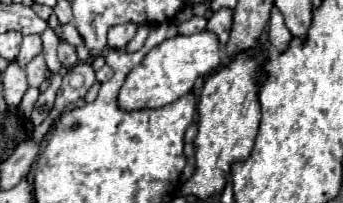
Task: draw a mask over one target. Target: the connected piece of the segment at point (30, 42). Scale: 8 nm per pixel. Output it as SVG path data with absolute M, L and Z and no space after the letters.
M37 34L23 36L23 44L21 44L21 52L17 56L17 64L21 68L25 68L27 62L37 54L41 54L41 36L37 36Z

